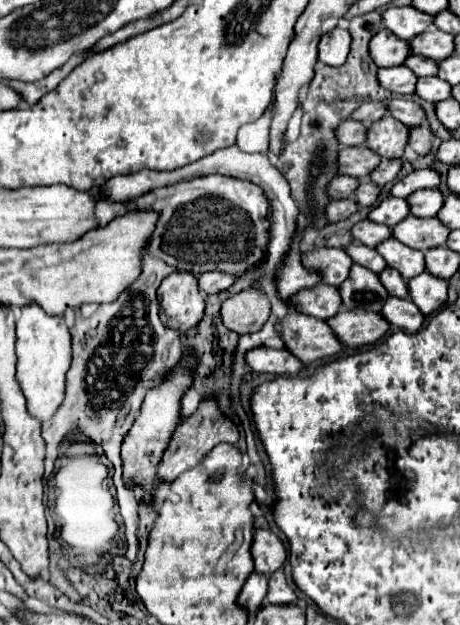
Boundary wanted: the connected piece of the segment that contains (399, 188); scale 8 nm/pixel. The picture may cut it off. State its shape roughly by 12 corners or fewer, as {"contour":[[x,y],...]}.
{"contour":[[413,170],[391,188],[391,196],[407,198],[419,188],[437,188],[439,174]]}

